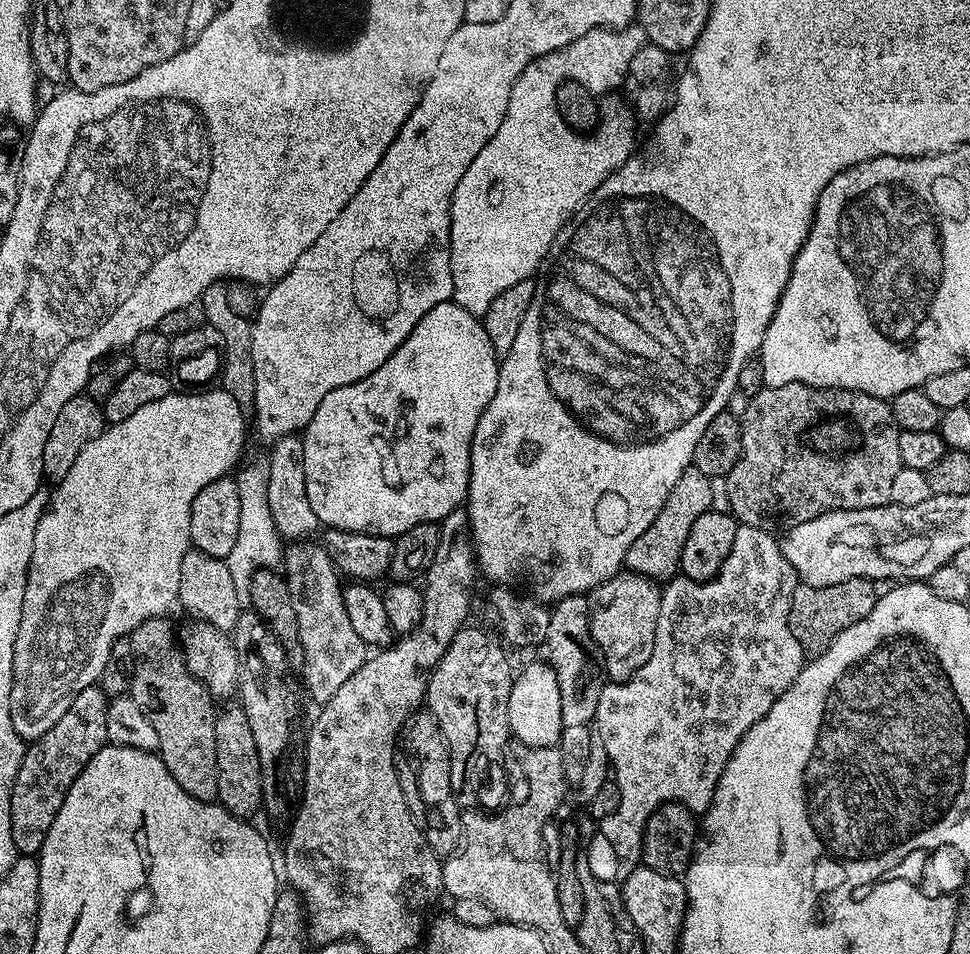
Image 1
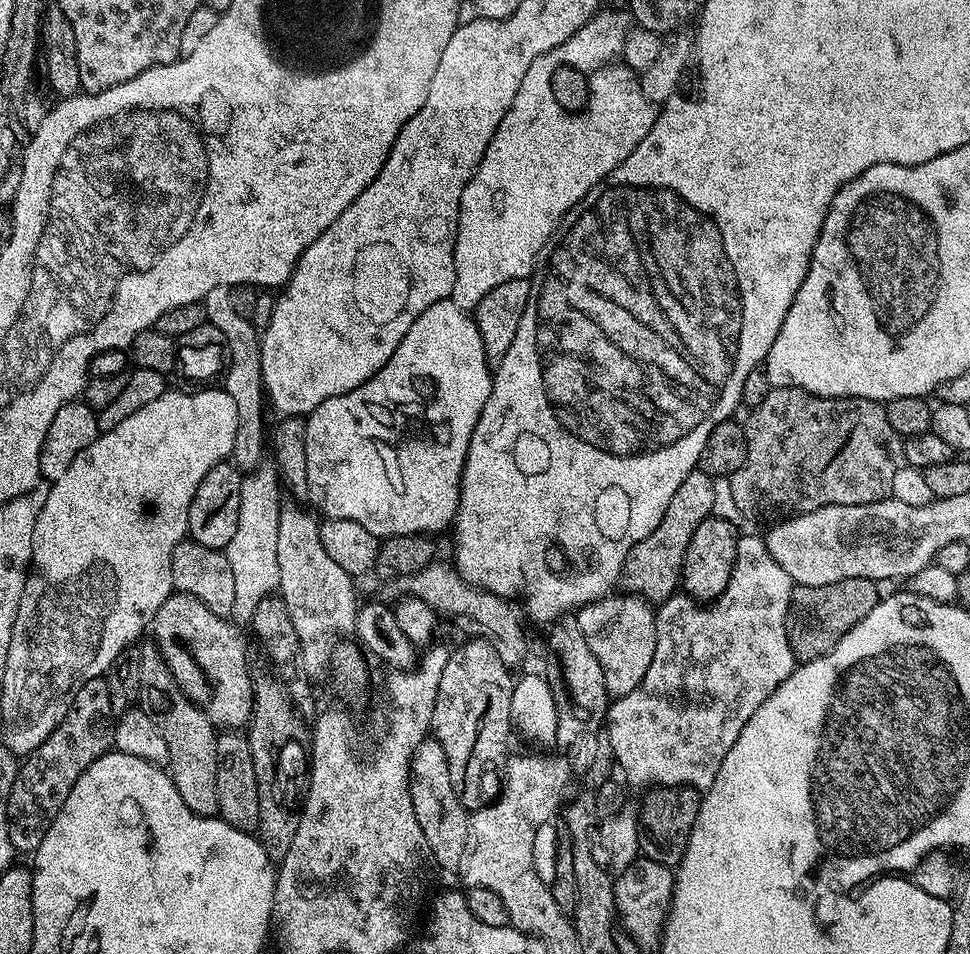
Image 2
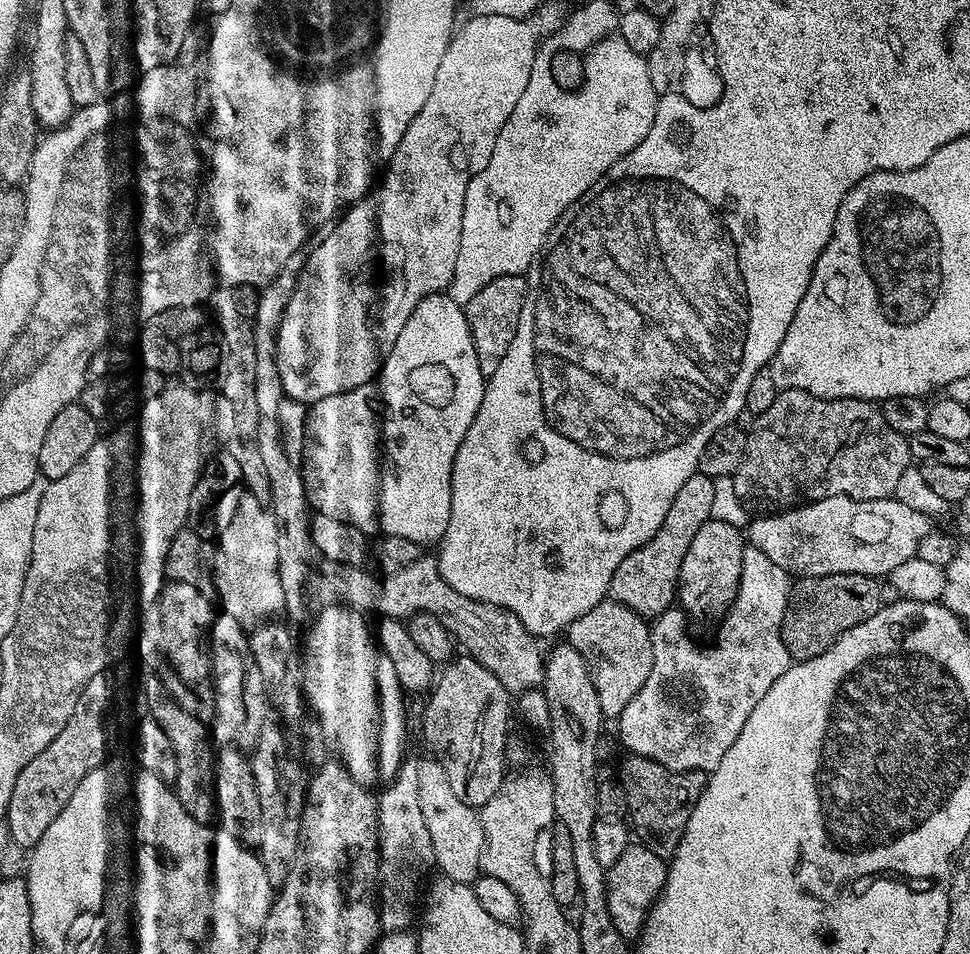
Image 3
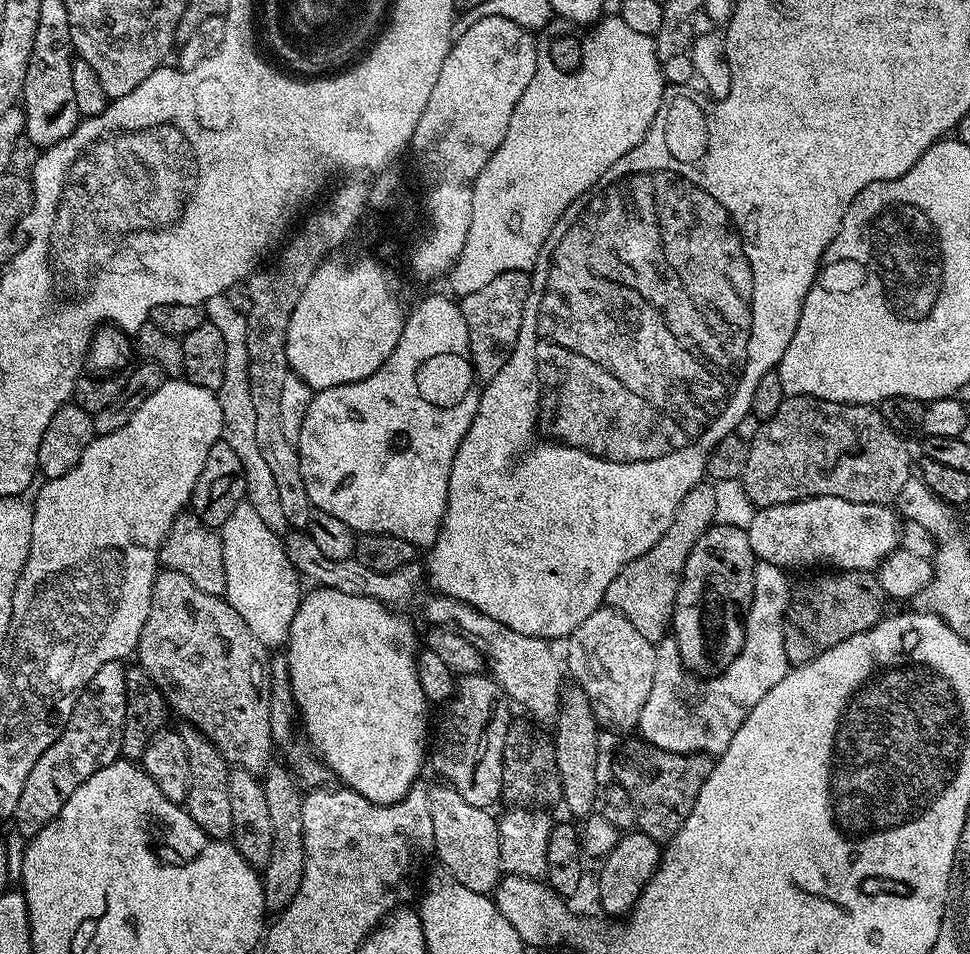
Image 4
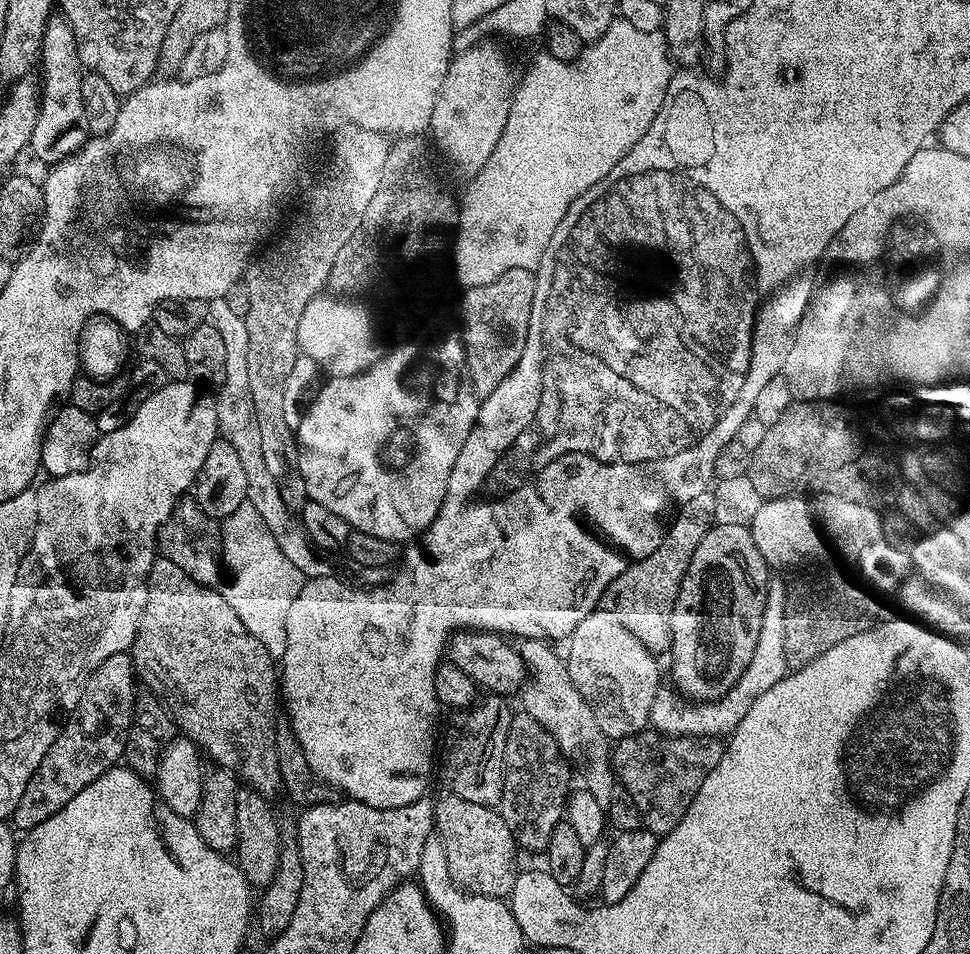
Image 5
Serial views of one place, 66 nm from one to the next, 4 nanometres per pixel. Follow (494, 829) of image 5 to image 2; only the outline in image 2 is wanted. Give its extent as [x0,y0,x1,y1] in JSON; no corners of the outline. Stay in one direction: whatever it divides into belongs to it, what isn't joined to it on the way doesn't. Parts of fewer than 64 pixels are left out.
[408,738,470,868]

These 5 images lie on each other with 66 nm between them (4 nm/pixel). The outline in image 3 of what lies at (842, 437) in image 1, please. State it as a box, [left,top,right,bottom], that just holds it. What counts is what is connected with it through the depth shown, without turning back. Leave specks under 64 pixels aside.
[732,388,912,514]

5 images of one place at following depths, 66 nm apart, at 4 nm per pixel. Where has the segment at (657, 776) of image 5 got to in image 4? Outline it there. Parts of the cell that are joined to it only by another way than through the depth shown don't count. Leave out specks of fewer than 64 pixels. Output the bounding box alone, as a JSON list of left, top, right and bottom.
[614,738,713,842]

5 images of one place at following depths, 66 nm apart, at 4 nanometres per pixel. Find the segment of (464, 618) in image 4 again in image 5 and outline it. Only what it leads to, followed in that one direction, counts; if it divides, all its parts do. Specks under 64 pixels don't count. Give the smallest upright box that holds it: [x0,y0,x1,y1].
[518,640,618,806]

